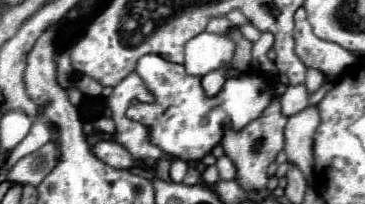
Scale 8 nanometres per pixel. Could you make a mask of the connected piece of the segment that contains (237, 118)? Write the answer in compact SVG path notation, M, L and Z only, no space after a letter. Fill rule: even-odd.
M158 55L140 57L136 73L144 79L156 99L150 105L134 101L128 109L128 117L148 125L152 129L152 143L156 143L166 155L174 155L182 161L200 161L214 145L220 143L224 123L230 123L234 129L242 129L266 109L274 95L284 93L286 89L278 77L274 77L274 83L270 85L260 75L244 73L228 79L216 97L206 97L200 87L200 77L188 77L182 65L170 63Z

